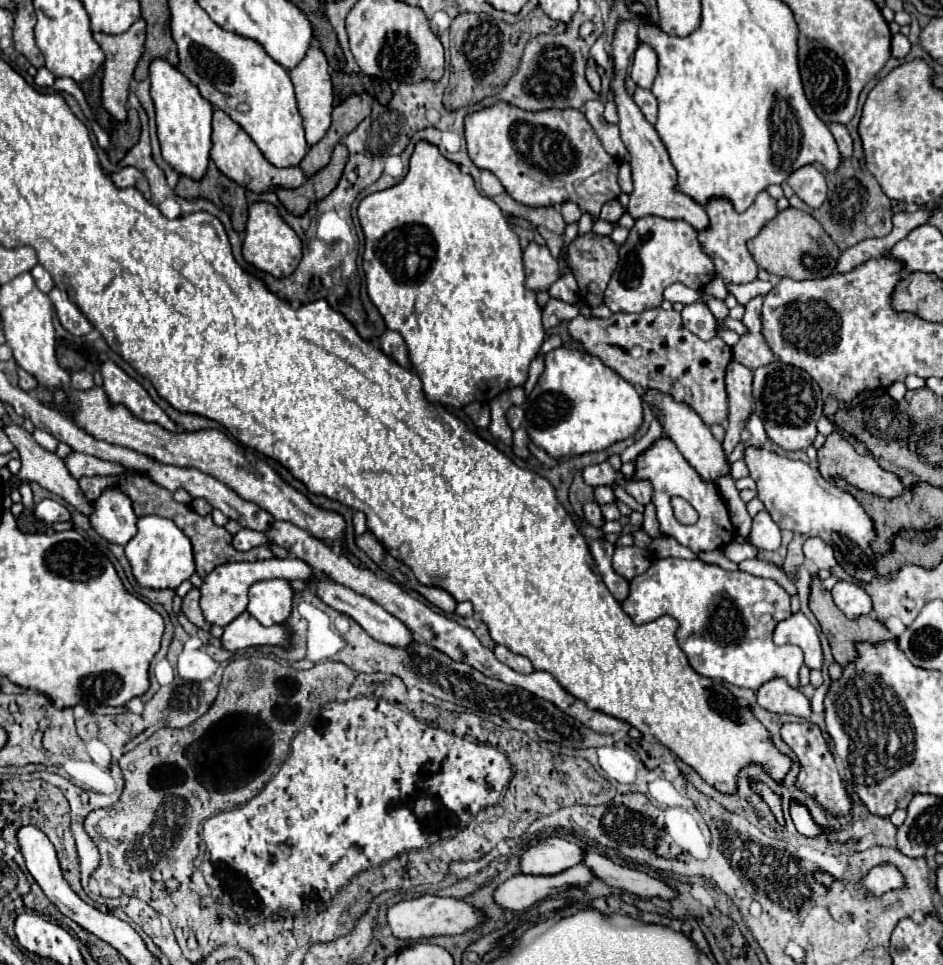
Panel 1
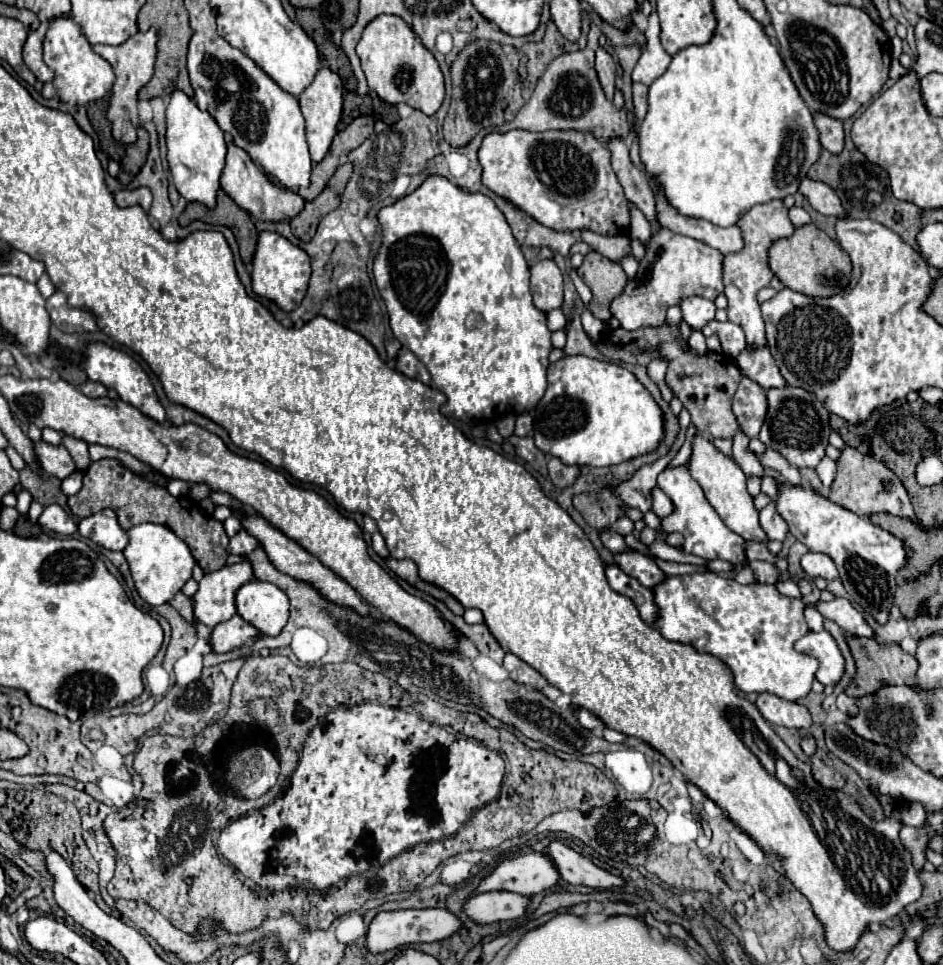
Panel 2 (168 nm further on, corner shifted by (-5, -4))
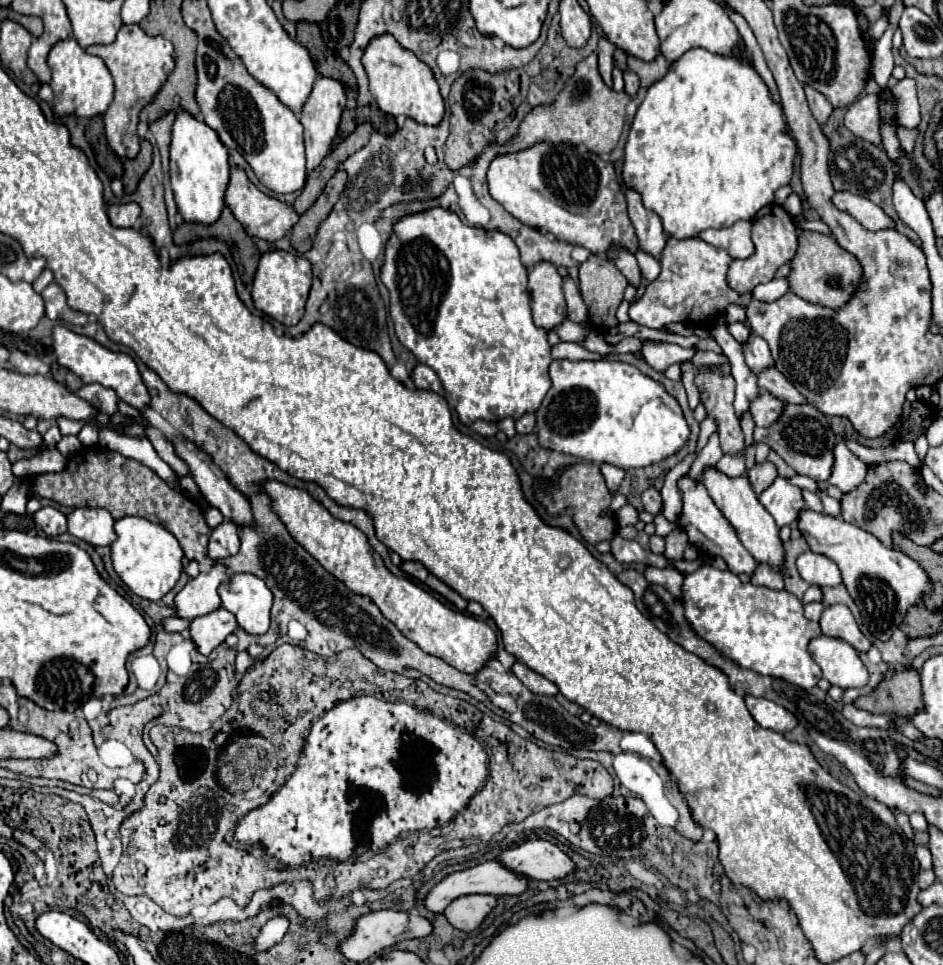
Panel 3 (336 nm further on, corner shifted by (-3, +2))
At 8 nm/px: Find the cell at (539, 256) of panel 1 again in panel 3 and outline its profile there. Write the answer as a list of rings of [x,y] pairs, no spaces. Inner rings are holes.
[[[536,263],[532,267],[528,275],[528,293],[536,327],[552,331],[566,319],[562,277],[554,265]]]

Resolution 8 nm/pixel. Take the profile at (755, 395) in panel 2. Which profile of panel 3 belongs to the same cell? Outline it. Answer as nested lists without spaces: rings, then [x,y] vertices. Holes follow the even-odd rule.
[[[760,393],[760,397],[756,397],[756,401],[752,401],[750,405],[750,411],[752,411],[752,417],[754,417],[754,423],[758,427],[768,427],[768,425],[774,425],[782,411],[784,411],[784,401],[772,397],[770,393]]]

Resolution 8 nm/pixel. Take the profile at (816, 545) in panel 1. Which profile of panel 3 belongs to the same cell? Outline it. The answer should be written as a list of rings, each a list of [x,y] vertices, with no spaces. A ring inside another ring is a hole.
[[[806,551],[798,557],[796,561],[798,571],[802,575],[802,579],[810,585],[818,585],[818,587],[836,587],[842,583],[840,577],[840,569],[834,561],[830,561],[824,555]]]

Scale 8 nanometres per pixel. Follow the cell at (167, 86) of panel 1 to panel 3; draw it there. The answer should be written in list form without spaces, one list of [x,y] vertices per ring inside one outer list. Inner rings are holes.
[[[180,111],[176,115],[172,127],[170,181],[178,213],[182,215],[184,223],[212,225],[220,219],[220,213],[224,209],[224,193],[230,181],[228,149],[220,141],[220,137],[216,137],[216,131],[208,129],[206,123],[200,123],[186,111]]]

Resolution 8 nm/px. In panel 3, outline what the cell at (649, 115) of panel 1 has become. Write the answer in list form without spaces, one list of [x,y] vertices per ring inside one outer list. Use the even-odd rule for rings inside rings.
[[[626,69],[626,71],[624,71],[624,91],[634,97],[634,95],[638,93],[638,87],[640,87],[640,81],[638,81],[636,73],[630,71],[630,69]]]

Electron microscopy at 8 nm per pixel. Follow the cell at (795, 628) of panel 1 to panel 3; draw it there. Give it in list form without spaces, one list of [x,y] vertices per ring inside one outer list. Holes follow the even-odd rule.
[[[820,635],[810,641],[808,651],[812,659],[820,665],[822,675],[826,681],[830,681],[830,685],[852,689],[864,687],[868,683],[868,671],[864,663],[846,641]]]

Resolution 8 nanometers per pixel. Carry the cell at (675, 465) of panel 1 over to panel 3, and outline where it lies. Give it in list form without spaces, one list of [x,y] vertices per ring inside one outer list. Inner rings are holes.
[[[682,477],[678,481],[678,487],[684,493],[684,509],[678,517],[678,525],[682,531],[686,531],[688,535],[688,543],[694,545],[698,549],[698,553],[708,555],[708,557],[722,557],[728,565],[728,571],[732,571],[734,575],[752,575],[758,567],[758,563],[754,561],[754,557],[744,549],[744,545],[740,543],[734,527],[730,525],[730,521],[720,513],[720,509],[714,505],[714,501],[710,499],[706,487],[700,483],[696,485],[696,481],[688,481],[688,477]]]

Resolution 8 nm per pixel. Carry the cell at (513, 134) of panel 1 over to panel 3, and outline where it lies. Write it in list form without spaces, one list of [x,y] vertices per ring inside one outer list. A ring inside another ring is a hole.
[[[538,143],[526,151],[514,155],[496,157],[488,169],[488,185],[490,195],[520,223],[552,233],[558,241],[586,247],[592,253],[606,255],[610,249],[626,249],[636,253],[636,235],[632,231],[632,223],[626,209],[624,191],[620,193],[620,181],[614,173],[610,161],[602,161],[598,155],[586,151],[584,147],[574,145],[550,145]]]

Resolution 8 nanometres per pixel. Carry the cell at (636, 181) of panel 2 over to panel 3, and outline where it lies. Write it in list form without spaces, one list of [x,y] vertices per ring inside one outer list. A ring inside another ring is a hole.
[[[624,187],[624,193],[628,199],[628,213],[636,229],[640,249],[644,253],[650,253],[654,259],[660,259],[660,253],[666,245],[664,231],[660,229],[660,217],[656,217],[656,213],[648,213],[648,209],[640,205],[638,193],[632,193],[632,189],[626,189],[626,187]]]

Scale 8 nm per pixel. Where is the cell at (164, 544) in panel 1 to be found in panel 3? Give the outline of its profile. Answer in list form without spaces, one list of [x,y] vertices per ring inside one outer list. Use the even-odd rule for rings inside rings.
[[[122,517],[114,523],[116,541],[110,545],[112,567],[124,585],[138,597],[160,601],[178,581],[182,573],[182,549],[176,537],[162,525],[150,523],[144,517]]]

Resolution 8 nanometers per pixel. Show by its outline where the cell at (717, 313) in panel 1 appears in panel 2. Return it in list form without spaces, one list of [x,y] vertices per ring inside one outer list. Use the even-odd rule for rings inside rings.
[[[710,321],[704,329],[704,335],[706,337],[712,337],[712,335],[718,335],[720,343],[722,343],[722,351],[724,355],[730,355],[732,359],[742,353],[746,349],[746,335],[742,331],[742,327],[738,327],[736,323],[730,323],[730,321]]]

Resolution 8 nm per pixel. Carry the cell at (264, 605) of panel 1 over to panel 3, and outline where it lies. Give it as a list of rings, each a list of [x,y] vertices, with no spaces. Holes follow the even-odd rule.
[[[236,573],[218,587],[222,607],[236,617],[236,623],[250,635],[262,635],[270,627],[272,593],[252,573]]]

